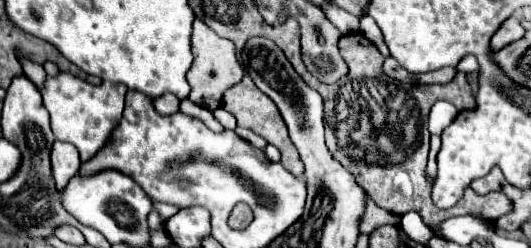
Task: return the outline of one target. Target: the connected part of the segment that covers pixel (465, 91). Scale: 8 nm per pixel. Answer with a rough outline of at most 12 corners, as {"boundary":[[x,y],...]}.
{"boundary":[[361,32],[325,106],[325,144],[377,206],[495,222],[502,192],[433,206],[427,114],[475,108],[465,74],[403,84]]}

